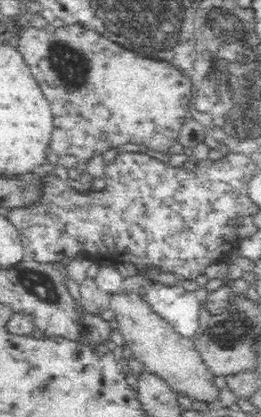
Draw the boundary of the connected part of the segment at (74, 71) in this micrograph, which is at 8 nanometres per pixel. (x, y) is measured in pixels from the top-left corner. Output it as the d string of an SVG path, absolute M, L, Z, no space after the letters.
M27 23L20 26L18 31L20 38L17 49L29 63L34 78L50 101L54 130L49 144L60 156L76 156L78 160L88 162L94 156L103 155L111 148L128 143L165 152L177 142L179 131L188 120L193 118L195 121L202 121L206 116L211 96L202 89L203 86L191 89L189 75L182 74L181 70L166 62L142 58L81 23L68 26L52 26L48 23L39 29Z

